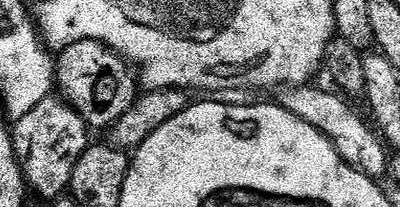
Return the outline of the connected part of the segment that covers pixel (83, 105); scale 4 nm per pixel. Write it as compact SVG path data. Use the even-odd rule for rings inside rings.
M78 40L55 59L56 85L59 97L82 116L84 123L93 131L107 131L136 102L138 97L138 74L120 55L108 46L94 40Z

